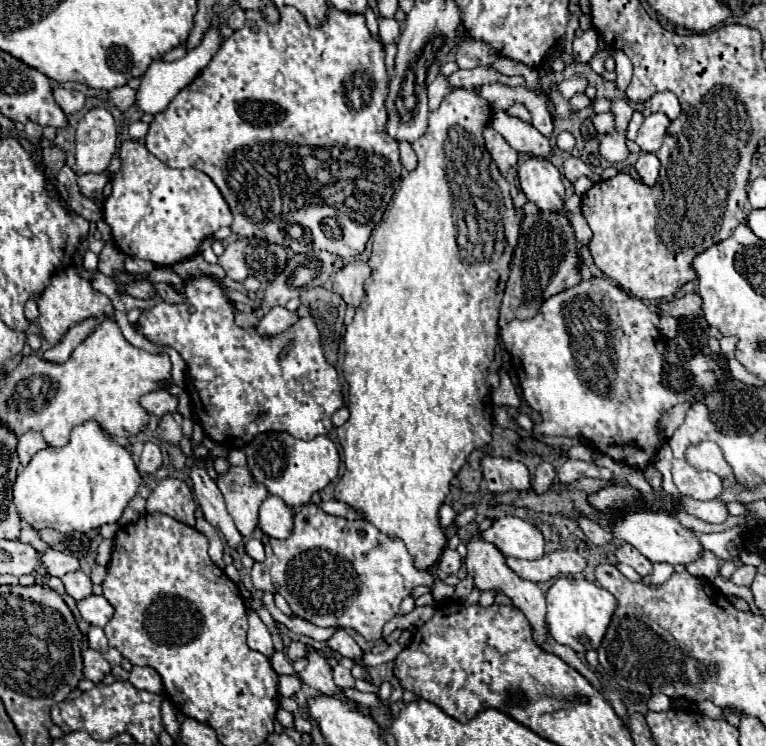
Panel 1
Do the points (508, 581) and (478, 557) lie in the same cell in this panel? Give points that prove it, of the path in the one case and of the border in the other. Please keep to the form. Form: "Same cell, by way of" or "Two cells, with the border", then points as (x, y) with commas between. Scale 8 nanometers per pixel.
Same cell, by way of (505, 580), (486, 570)

